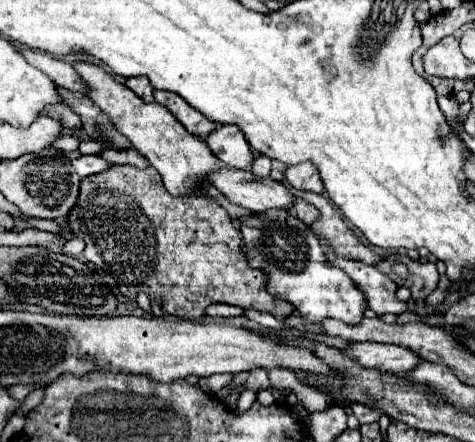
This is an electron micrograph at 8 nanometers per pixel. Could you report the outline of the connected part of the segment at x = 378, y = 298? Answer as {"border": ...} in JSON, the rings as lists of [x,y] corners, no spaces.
{"border":[[[322,245],[324,253],[328,257],[328,261],[336,267],[340,267],[354,283],[356,287],[364,293],[368,307],[378,313],[404,313],[406,311],[406,303],[396,301],[394,291],[396,291],[396,283],[380,273],[376,267],[372,265],[364,265],[364,261],[348,261],[348,257],[336,257],[336,253],[332,253],[332,249],[328,249],[328,245]]]}

